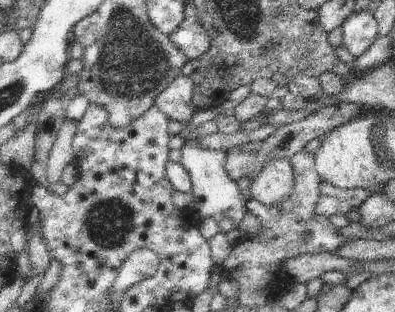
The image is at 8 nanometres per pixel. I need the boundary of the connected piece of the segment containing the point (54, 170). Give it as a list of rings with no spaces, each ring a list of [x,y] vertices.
[[[64,119],[59,129],[56,141],[50,150],[45,174],[50,184],[61,180],[64,168],[75,158],[72,151],[73,137],[76,133],[77,123]]]

